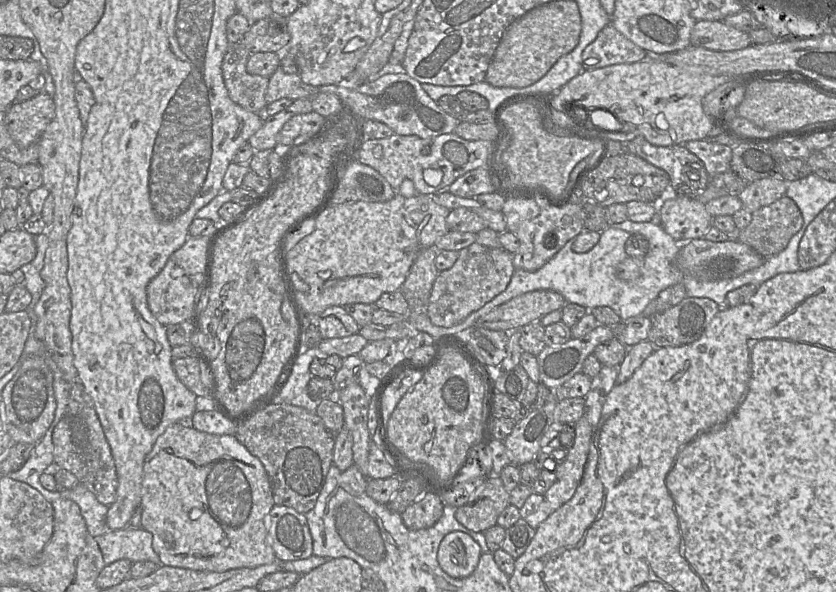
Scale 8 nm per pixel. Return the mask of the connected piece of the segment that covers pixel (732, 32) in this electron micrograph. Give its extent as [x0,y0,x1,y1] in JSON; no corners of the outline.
[690,21,751,51]

